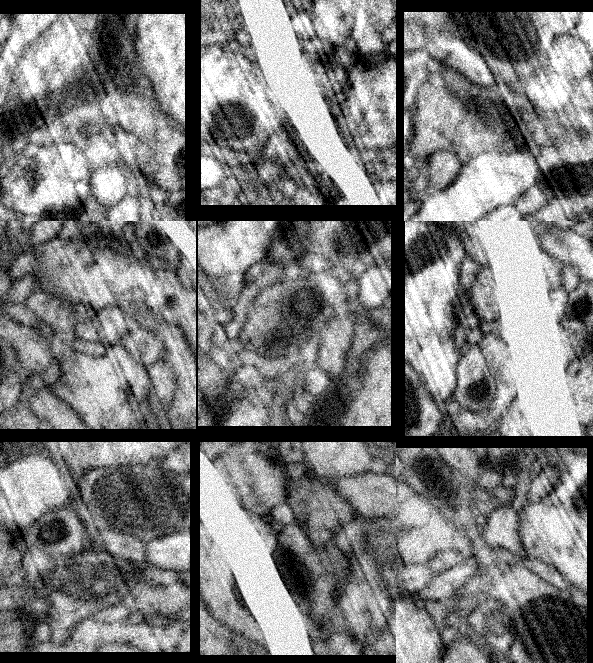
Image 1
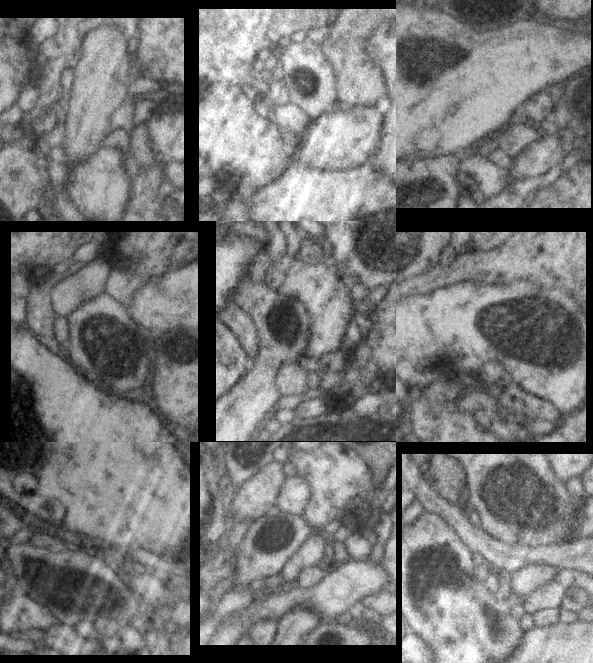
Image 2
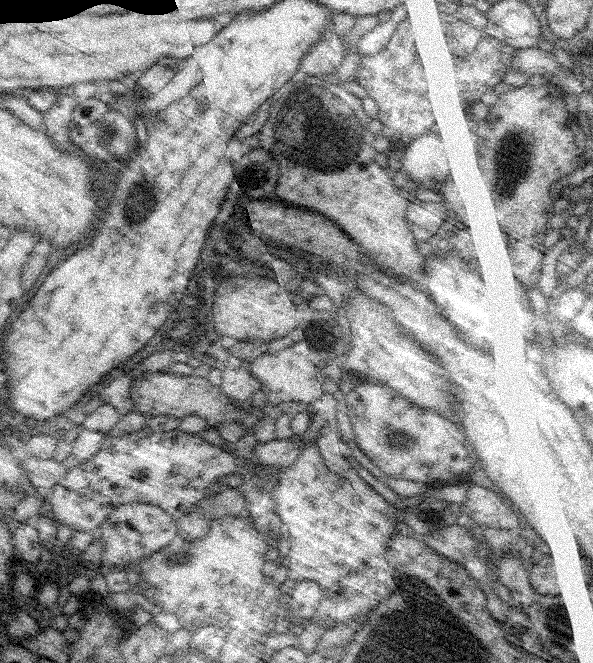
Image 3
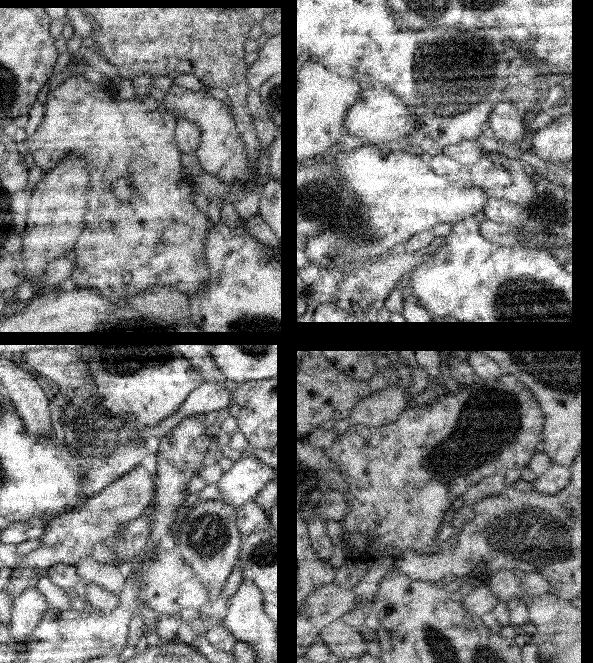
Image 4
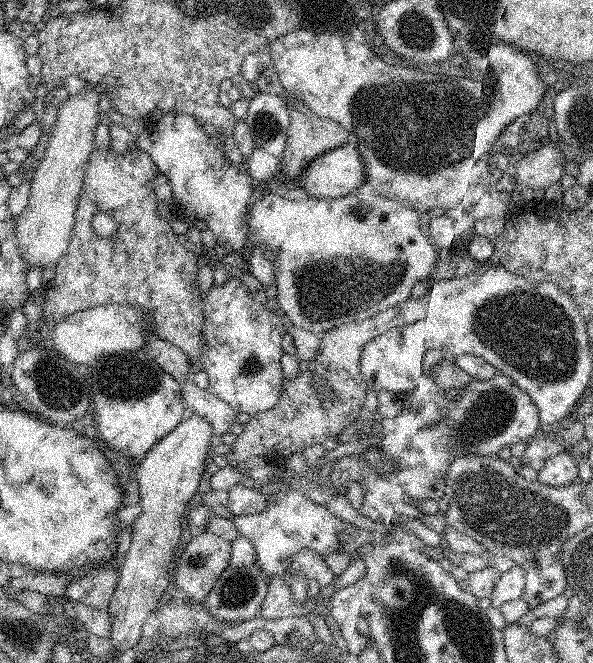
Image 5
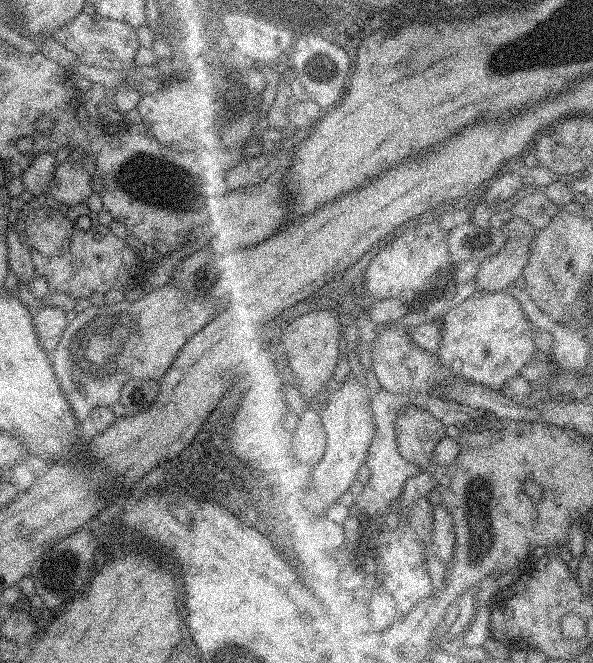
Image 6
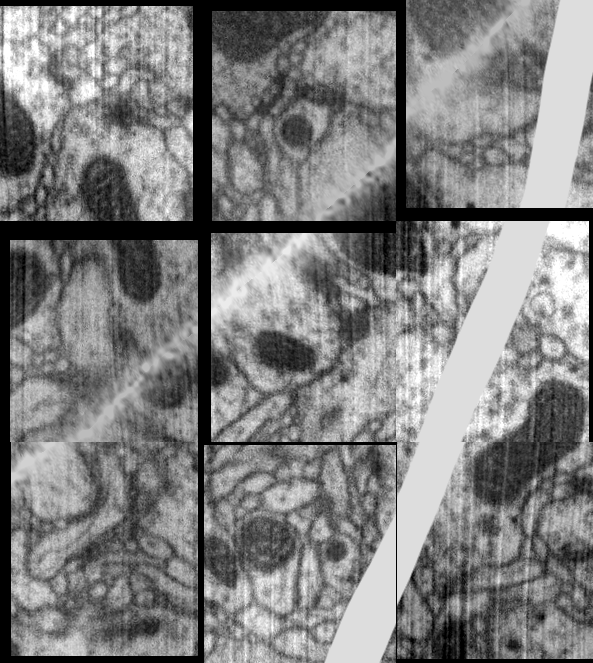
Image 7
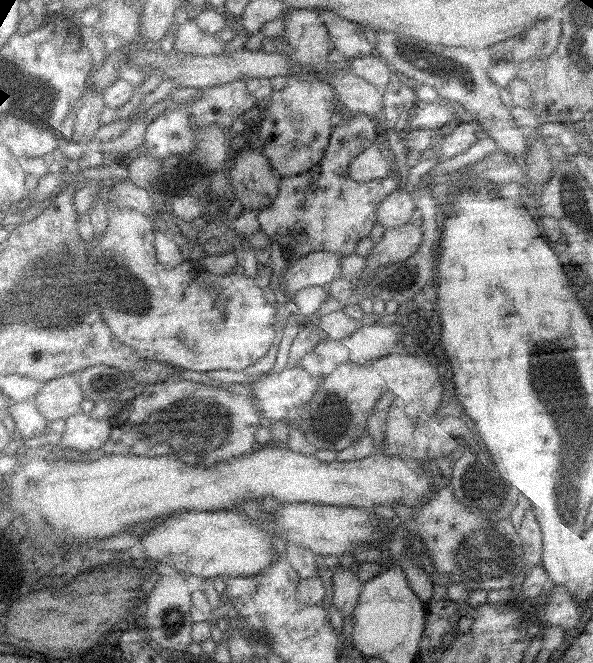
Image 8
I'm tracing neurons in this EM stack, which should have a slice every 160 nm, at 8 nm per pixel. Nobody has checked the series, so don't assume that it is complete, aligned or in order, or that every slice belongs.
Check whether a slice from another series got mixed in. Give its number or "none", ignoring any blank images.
1

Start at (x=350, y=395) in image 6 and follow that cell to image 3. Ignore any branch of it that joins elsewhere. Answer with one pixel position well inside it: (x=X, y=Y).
(x=165, y=394)

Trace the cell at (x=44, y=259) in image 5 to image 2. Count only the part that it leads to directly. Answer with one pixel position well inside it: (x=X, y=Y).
(x=101, y=76)

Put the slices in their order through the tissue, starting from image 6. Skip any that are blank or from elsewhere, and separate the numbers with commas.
6, 3, 8, 2, 5, 4, 7

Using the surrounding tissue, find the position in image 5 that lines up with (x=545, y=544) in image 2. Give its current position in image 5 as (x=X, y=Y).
(x=512, y=542)

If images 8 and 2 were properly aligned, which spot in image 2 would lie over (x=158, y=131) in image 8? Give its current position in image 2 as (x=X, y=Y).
(x=542, y=472)

